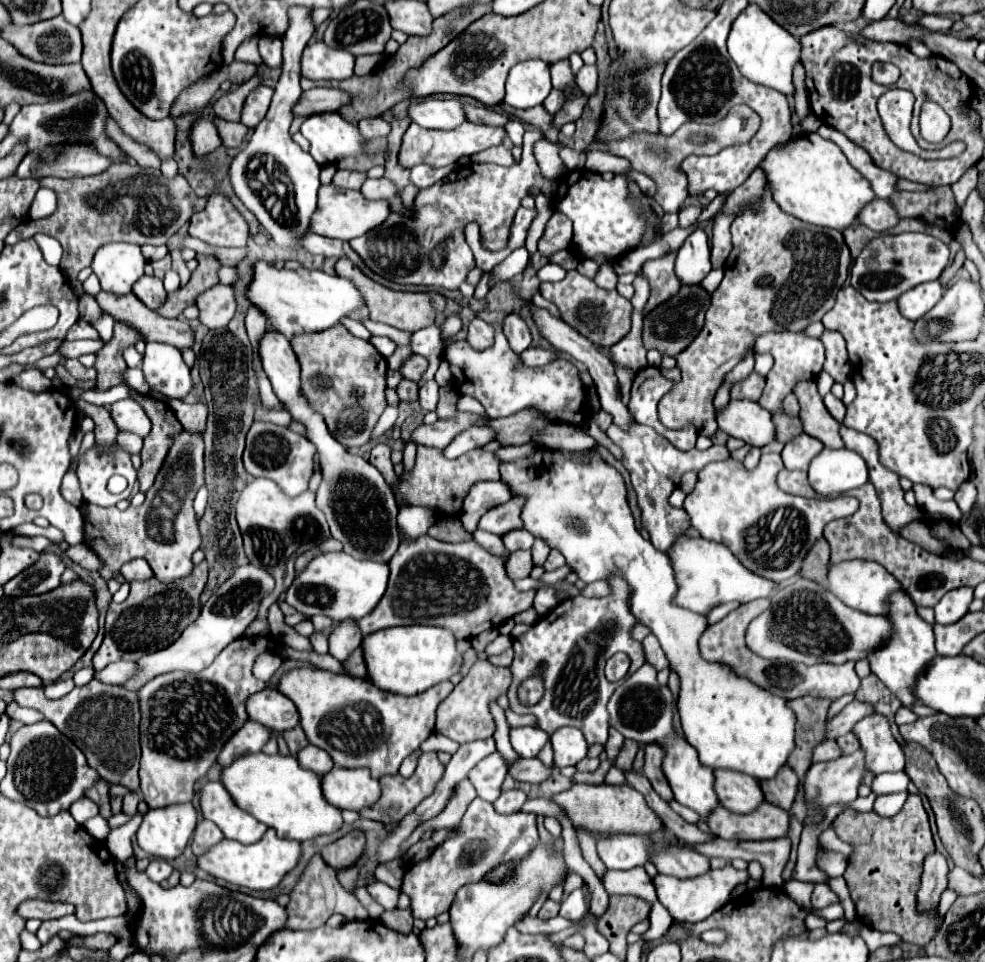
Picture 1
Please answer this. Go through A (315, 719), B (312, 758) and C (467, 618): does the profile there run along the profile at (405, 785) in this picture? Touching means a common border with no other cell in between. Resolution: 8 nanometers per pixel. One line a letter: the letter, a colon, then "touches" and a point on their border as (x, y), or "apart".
A: touches (389, 774)
B: apart
C: apart

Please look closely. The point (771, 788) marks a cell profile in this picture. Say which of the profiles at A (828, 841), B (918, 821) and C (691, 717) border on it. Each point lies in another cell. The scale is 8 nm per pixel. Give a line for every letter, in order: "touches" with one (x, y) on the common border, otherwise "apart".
A: apart
B: apart
C: touches (774, 775)

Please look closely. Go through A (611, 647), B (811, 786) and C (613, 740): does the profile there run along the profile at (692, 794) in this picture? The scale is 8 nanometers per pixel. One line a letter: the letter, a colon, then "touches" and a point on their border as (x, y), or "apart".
A: touches (607, 704)
B: apart
C: touches (618, 731)

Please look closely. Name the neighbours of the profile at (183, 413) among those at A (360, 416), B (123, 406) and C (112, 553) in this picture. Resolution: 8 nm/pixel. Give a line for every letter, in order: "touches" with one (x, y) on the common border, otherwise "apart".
A: apart
B: apart
C: touches (192, 431)

